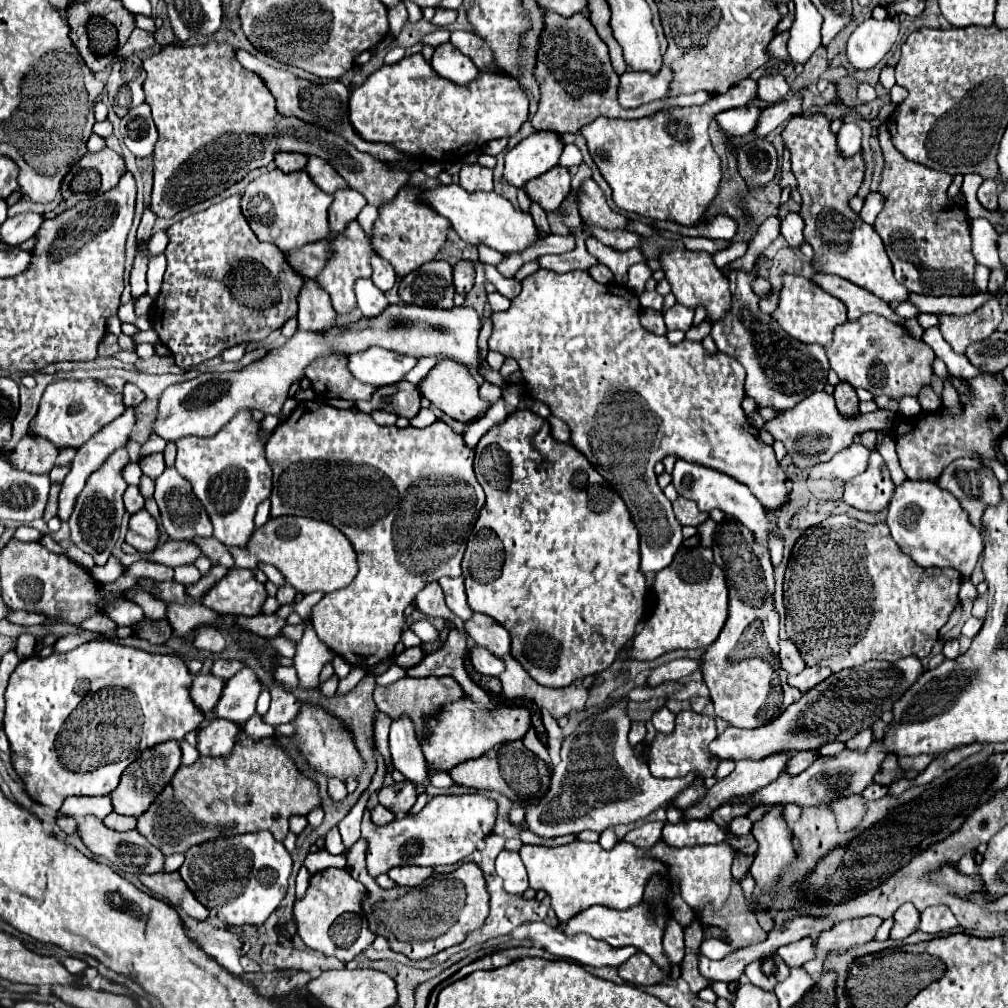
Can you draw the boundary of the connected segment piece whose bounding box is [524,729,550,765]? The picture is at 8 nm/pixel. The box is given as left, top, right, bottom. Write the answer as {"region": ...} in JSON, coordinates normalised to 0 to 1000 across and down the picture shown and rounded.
{"region":[[[526,723],[524,731],[520,731],[520,739],[522,739],[522,741],[528,745],[528,747],[532,747],[536,753],[540,753],[540,755],[546,759],[546,751],[544,751],[544,745],[542,745],[542,741],[536,737],[536,733],[532,731],[530,723]]]}

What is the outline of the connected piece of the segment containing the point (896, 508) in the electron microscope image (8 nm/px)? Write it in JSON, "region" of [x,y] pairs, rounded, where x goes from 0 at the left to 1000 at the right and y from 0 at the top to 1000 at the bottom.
{"region":[[[901,475],[889,483],[879,521],[891,543],[913,563],[946,563],[952,570],[960,572],[976,545],[974,529],[960,519],[960,509],[952,503],[950,495],[925,477]]]}

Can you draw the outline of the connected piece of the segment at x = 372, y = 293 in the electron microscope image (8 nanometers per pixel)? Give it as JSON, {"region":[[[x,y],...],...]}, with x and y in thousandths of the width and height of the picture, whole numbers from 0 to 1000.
{"region":[[[355,277],[353,279],[353,295],[355,295],[357,309],[365,316],[371,316],[373,313],[377,313],[387,303],[383,293],[367,277]]]}

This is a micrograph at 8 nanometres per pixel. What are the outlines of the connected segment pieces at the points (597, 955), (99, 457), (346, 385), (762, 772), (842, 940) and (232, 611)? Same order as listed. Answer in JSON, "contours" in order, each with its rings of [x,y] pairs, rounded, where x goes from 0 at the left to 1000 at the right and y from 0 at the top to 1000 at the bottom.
{"contours":[[[[522,916],[520,924],[524,924],[524,932],[532,938],[540,939],[554,951],[563,951],[575,957],[585,959],[615,959],[629,947],[631,939],[603,939],[603,936],[595,936],[585,928],[560,928],[552,920],[536,916]]],[[[125,406],[115,418],[111,418],[107,424],[103,424],[99,430],[95,430],[89,438],[85,438],[85,439],[75,447],[75,453],[73,453],[73,457],[71,457],[71,465],[69,465],[69,469],[65,471],[65,475],[63,475],[63,479],[62,479],[60,493],[58,493],[58,513],[60,513],[60,517],[67,517],[67,515],[69,515],[71,505],[73,505],[73,497],[75,497],[77,489],[81,487],[87,471],[89,471],[91,467],[95,467],[111,447],[115,447],[117,443],[123,443],[123,441],[125,441],[127,432],[129,432],[129,428],[131,428],[131,422],[133,422],[133,408],[131,408],[131,406]]],[[[323,352],[321,356],[313,356],[304,364],[304,374],[310,380],[313,392],[321,396],[343,396],[343,398],[365,398],[369,396],[373,384],[365,380],[353,378],[345,368],[345,352]]],[[[782,747],[778,749],[764,749],[756,755],[734,755],[730,757],[730,763],[716,775],[712,775],[706,783],[702,783],[702,789],[690,797],[690,801],[683,801],[683,805],[677,805],[679,814],[687,813],[704,813],[706,807],[724,797],[726,793],[746,789],[748,785],[760,781],[772,769],[780,763],[780,755],[784,753]]],[[[855,910],[855,912],[843,912],[827,918],[825,922],[819,922],[812,928],[808,934],[808,939],[812,943],[837,943],[847,938],[855,938],[867,932],[869,922],[875,918],[873,910]]],[[[230,563],[224,572],[220,572],[208,586],[202,588],[200,600],[204,600],[206,604],[210,604],[210,606],[214,606],[214,608],[218,610],[216,616],[206,618],[206,620],[208,620],[208,622],[214,622],[214,624],[218,624],[218,626],[222,626],[222,628],[226,628],[230,636],[236,636],[236,628],[234,628],[234,626],[238,624],[238,620],[234,618],[234,612],[236,612],[236,610],[242,610],[242,612],[258,610],[258,608],[260,608],[260,600],[262,600],[264,594],[266,594],[266,588],[264,588],[262,580],[252,574],[252,568],[250,568],[250,566]]]]}

